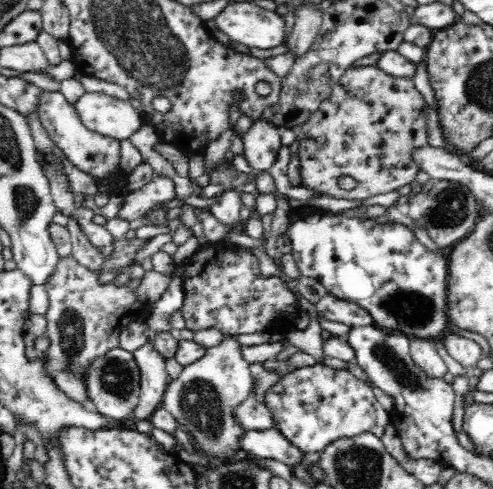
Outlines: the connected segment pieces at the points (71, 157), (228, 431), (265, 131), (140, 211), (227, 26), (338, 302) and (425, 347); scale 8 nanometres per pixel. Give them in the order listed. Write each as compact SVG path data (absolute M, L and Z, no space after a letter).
M41 90L37 103L37 114L44 129L52 142L60 147L68 161L82 172L90 174L97 184L101 182L114 182L113 190L126 188L128 172L122 172L120 168L121 145L120 141L112 136L104 136L82 125L81 119L75 107L60 92L44 92Z
M224 334L218 346L206 349L202 358L184 367L176 379L170 379L163 394L162 406L182 425L187 427L198 450L208 456L226 456L228 451L238 451L238 436L244 432L236 425L232 412L238 402L252 393L253 376L250 362L244 355L244 346L234 338L235 334Z
M258 121L241 136L243 156L255 173L267 171L277 162L282 149L282 130L271 123Z
M154 174L152 178L138 190L126 194L122 210L116 216L117 220L123 222L132 222L136 218L140 218L150 206L166 203L174 198L174 181L164 175Z
M228 2L213 18L218 29L234 42L251 48L275 48L285 38L284 18L276 11L251 3Z
M329 293L321 298L316 304L317 313L324 320L332 320L332 322L341 322L349 327L362 325L372 325L374 320L372 315L365 309L348 300L330 295Z
M410 336L408 350L414 363L422 367L432 378L443 378L447 373L447 365L438 355L432 339Z

